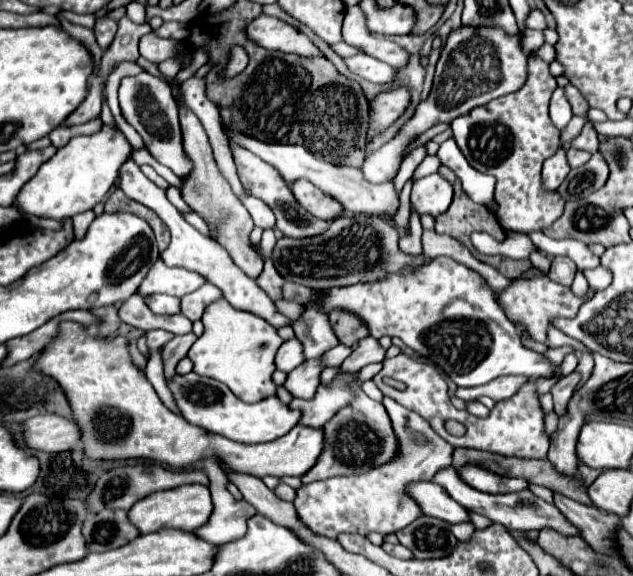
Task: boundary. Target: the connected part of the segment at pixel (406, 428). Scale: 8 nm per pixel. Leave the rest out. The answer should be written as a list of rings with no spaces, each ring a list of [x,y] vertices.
[[[388,396],[382,398],[382,404],[392,420],[392,428],[398,436],[398,456],[364,476],[342,476],[342,478],[328,478],[322,482],[312,482],[308,486],[302,486],[296,490],[296,512],[302,522],[314,532],[336,538],[340,532],[354,532],[354,534],[368,534],[368,532],[380,532],[390,534],[404,526],[408,526],[412,520],[422,516],[420,508],[404,496],[404,486],[414,480],[432,480],[432,476],[452,464],[452,446],[442,440],[430,424],[420,418],[416,412],[406,410],[404,406],[398,406],[398,402],[390,400]]]

